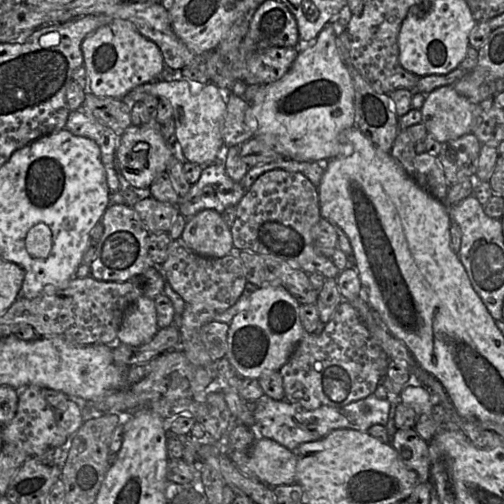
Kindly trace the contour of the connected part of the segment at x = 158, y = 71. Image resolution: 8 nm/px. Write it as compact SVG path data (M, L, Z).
M114 19L89 34L82 41L81 50L88 75L88 91L100 98L123 99L137 86L161 79L165 69L159 47L124 19Z

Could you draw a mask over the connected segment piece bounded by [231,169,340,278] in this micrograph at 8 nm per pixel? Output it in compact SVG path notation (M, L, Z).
M274 169L261 174L236 205L236 217L231 226L233 247L236 251L268 255L288 263L296 263L306 273L318 272L325 278L337 278L340 270L328 258L316 250L312 228L321 219L318 188L300 172Z

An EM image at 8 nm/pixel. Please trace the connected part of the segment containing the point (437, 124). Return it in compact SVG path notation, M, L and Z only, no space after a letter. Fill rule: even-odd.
M452 85L432 90L421 107L421 123L440 143L472 133L481 105L459 95Z

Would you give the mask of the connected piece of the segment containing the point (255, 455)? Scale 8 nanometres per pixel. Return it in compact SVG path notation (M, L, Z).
M259 438L249 453L249 469L270 487L296 482L297 459L293 451L269 438Z

